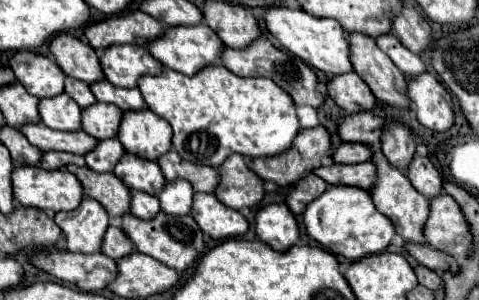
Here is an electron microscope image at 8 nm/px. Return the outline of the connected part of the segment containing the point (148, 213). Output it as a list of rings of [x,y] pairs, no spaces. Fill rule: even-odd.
[[[133,192],[133,210],[131,214],[141,220],[153,220],[161,212],[159,200],[155,196],[149,196],[145,192]]]

